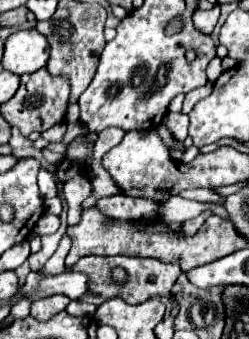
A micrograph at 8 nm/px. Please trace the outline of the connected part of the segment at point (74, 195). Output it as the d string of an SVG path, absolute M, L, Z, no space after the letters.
M76 174L74 178L70 178L70 182L64 184L64 198L68 202L68 226L76 224L80 218L80 204L92 196L92 184L88 174Z

